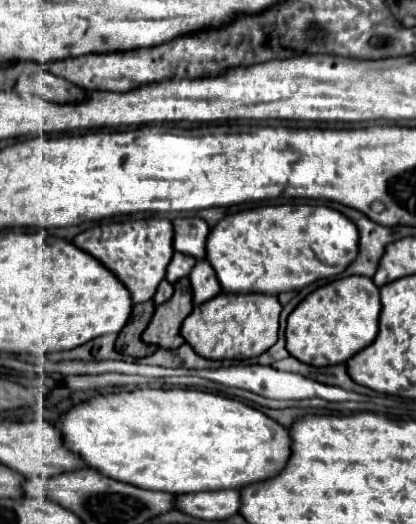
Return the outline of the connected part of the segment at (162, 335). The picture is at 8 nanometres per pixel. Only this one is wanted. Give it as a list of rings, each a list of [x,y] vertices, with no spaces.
[[[178,279],[174,283],[174,295],[156,307],[148,329],[142,333],[146,343],[158,345],[162,349],[178,349],[184,339],[180,335],[180,325],[192,311],[192,287],[188,279]]]

